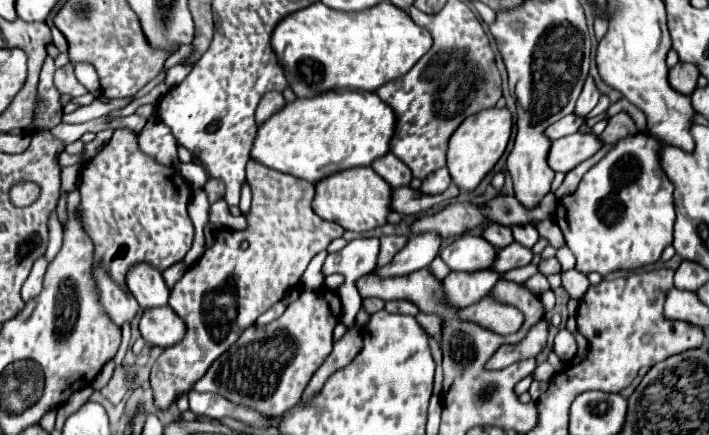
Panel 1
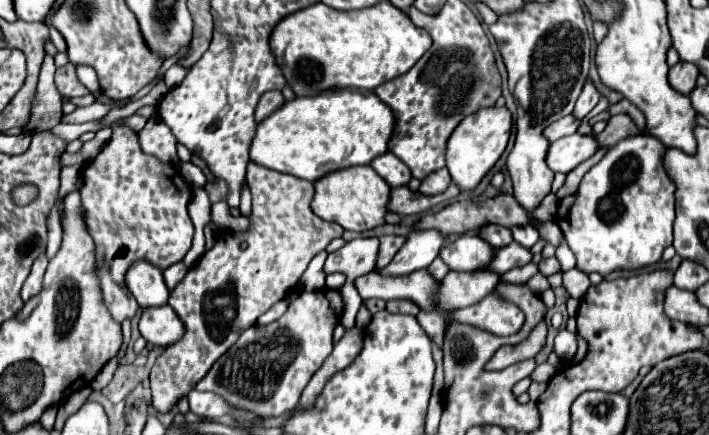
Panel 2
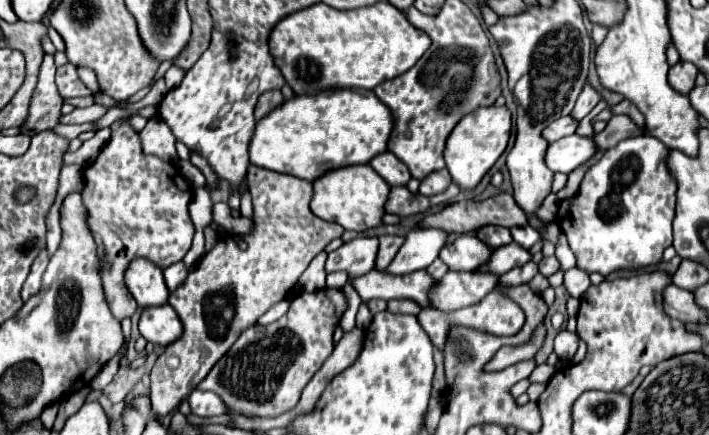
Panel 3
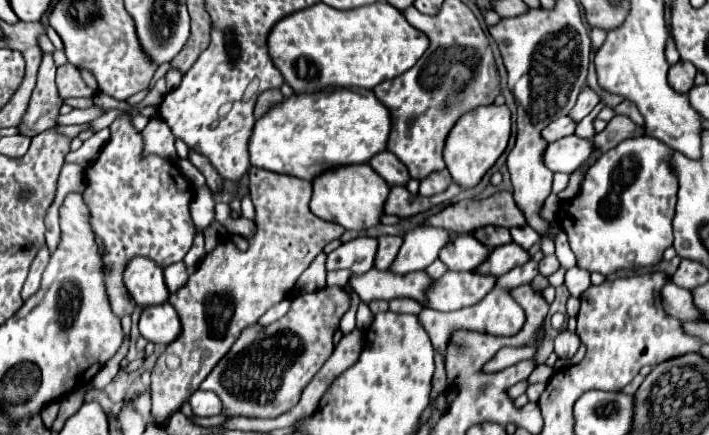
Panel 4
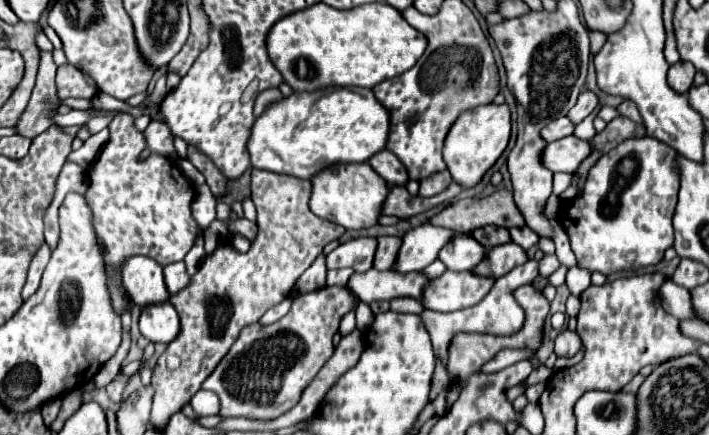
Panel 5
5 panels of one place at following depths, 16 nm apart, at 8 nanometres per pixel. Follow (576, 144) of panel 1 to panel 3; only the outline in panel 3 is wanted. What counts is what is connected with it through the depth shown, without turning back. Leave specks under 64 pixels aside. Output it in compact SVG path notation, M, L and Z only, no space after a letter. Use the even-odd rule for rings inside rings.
M578 134L564 136L548 146L546 152L546 164L552 172L572 172L576 166L586 162L596 154L596 142L594 138L584 138Z

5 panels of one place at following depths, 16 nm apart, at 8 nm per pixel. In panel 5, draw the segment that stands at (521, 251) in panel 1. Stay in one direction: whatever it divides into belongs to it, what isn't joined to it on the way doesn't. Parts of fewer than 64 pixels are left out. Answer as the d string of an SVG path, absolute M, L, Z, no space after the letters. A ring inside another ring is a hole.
M508 242L508 244L488 250L488 256L472 272L480 274L480 276L500 278L524 262L528 262L528 254L518 244Z

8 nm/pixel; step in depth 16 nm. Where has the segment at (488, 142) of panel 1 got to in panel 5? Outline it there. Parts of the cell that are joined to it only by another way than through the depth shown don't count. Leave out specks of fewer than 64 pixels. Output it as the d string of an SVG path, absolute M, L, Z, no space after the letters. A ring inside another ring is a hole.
M488 104L464 112L454 122L444 142L444 162L448 166L448 172L452 174L452 180L458 182L462 188L476 186L486 174L486 170L490 170L494 162L500 158L500 154L506 150L508 138L510 138L510 110L506 104L502 106Z

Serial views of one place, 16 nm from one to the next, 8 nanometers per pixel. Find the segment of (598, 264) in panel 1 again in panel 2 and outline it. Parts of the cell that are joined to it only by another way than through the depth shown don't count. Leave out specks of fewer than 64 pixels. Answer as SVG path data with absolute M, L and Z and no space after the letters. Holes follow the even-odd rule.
M650 134L628 136L614 148L610 148L606 156L584 174L576 194L566 196L558 202L556 224L560 226L570 250L576 256L576 268L580 272L598 272L606 276L616 270L636 270L648 264L656 264L664 248L672 244L674 184L672 180L668 180L668 174L660 164L662 152L662 142L652 138Z

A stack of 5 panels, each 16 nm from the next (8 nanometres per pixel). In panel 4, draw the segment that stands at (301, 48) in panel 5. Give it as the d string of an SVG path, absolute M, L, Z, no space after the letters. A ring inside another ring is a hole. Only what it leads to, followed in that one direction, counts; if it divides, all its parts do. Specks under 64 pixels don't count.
M318 2L282 18L268 36L268 50L286 84L296 94L318 92L326 86L368 88L410 70L428 48L428 36L414 28L400 10L376 2L356 10L336 10Z

